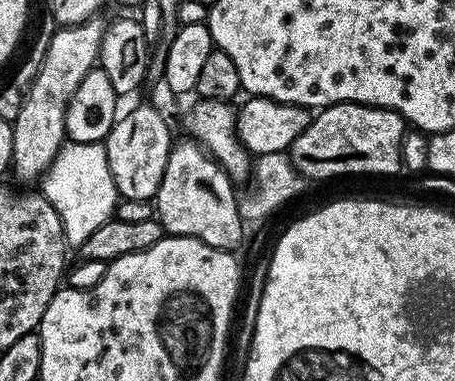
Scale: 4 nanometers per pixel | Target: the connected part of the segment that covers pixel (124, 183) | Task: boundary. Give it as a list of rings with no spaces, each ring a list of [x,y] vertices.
[[[137,105],[130,113],[122,112],[113,122],[111,131],[103,142],[107,151],[107,163],[111,167],[111,175],[115,179],[118,194],[126,201],[152,202],[159,191],[159,183],[163,183],[163,171],[167,167],[167,159],[171,148],[169,141],[169,125],[165,117],[153,105]]]

